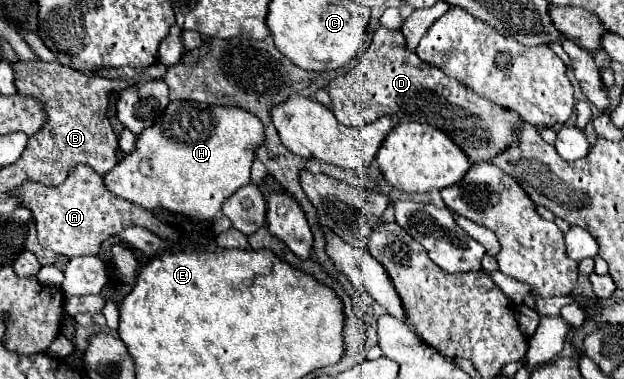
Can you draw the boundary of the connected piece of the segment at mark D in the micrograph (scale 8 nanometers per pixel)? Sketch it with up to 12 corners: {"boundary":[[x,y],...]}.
{"boundary":[[378,28],[328,92],[346,126],[380,116],[446,130],[470,162],[520,116]]}

